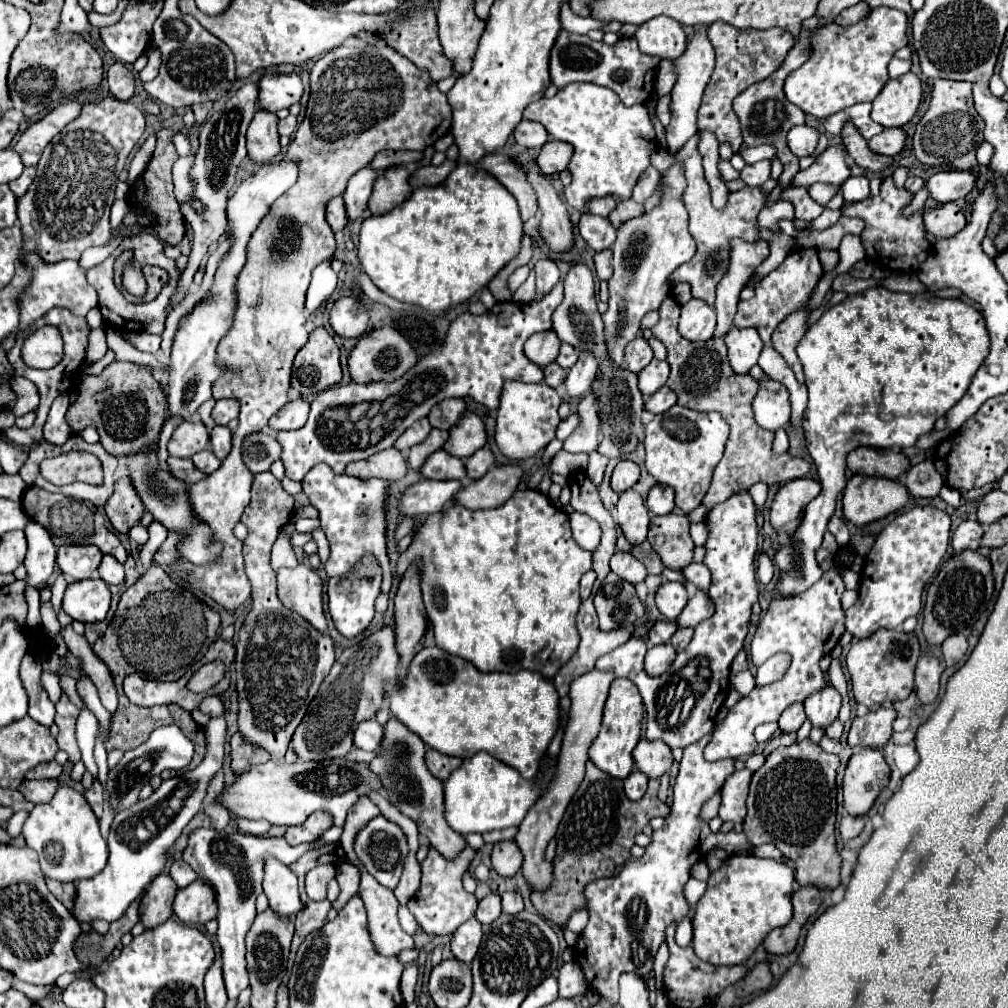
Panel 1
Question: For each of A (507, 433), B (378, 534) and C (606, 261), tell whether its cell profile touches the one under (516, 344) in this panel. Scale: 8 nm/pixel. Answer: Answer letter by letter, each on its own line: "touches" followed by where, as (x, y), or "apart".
A: touches (512, 380)
B: touches (326, 465)
C: apart

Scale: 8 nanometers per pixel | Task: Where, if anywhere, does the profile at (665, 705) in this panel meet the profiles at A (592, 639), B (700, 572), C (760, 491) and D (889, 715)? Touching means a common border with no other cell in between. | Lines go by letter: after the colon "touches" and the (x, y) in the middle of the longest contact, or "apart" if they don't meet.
A: touches (610, 650)
B: touches (710, 573)
C: touches (752, 500)
D: apart

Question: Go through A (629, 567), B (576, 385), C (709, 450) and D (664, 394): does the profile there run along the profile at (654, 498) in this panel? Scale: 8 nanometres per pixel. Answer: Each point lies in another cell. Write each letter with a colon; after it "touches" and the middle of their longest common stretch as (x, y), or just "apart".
A: apart
B: apart
C: touches (673, 490)
D: apart

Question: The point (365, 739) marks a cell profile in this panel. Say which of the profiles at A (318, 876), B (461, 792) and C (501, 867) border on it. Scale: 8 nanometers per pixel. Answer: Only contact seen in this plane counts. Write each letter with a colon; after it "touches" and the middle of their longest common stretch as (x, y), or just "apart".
A: apart
B: apart
C: apart

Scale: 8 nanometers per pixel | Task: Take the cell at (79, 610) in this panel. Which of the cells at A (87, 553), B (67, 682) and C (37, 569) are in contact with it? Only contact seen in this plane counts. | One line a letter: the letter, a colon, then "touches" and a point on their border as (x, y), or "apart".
A: touches (85, 579)
B: apart
C: apart

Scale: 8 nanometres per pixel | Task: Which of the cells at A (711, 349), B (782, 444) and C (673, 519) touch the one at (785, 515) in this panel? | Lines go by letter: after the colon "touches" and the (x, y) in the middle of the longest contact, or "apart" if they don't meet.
A: touches (793, 479)
B: apart
C: apart

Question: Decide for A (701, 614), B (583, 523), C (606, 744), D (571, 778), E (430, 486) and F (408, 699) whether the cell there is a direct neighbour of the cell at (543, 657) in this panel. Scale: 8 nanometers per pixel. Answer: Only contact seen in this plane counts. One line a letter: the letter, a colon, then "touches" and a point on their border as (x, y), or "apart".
A: apart
B: touches (574, 538)
C: apart
D: apart
E: touches (437, 512)
F: touches (491, 671)

